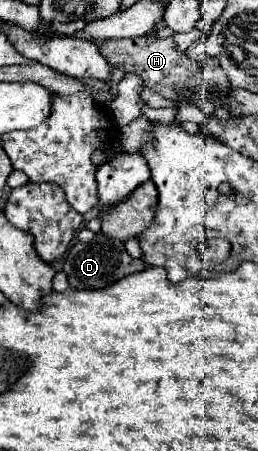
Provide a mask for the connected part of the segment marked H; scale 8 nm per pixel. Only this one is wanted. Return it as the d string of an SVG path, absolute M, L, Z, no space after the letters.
M147 33L143 37L131 37L131 39L111 39L103 41L99 47L101 55L107 59L111 67L121 67L127 73L135 73L143 79L145 87L153 89L155 93L163 95L165 99L171 99L177 105L199 105L201 99L207 99L211 103L219 103L221 95L227 95L231 91L231 83L227 81L227 75L221 71L217 59L207 59L201 67L185 53L179 53L173 39L153 39L153 33Z

